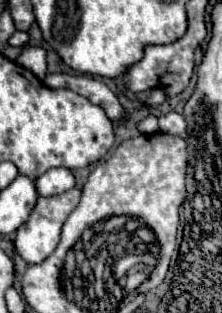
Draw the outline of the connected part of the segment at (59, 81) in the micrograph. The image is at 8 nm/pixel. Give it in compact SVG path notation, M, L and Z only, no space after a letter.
M56 73L56 75L46 75L44 83L52 89L60 89L66 87L82 97L86 97L88 101L92 101L94 105L100 105L106 113L106 117L114 123L124 123L126 121L126 111L120 105L118 97L98 79L90 77L90 75L66 75L66 73Z

